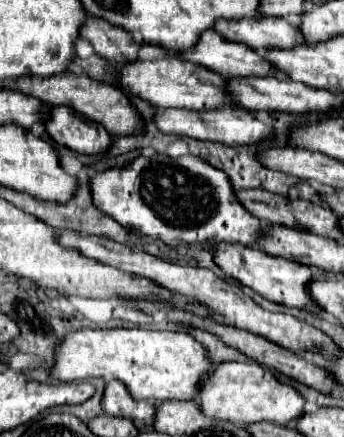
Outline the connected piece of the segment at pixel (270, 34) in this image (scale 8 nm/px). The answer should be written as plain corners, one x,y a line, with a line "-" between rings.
220,18
214,24
216,32
232,42
242,42
258,52
268,48
292,48
298,42
304,42
298,28
284,18
240,18
224,20

